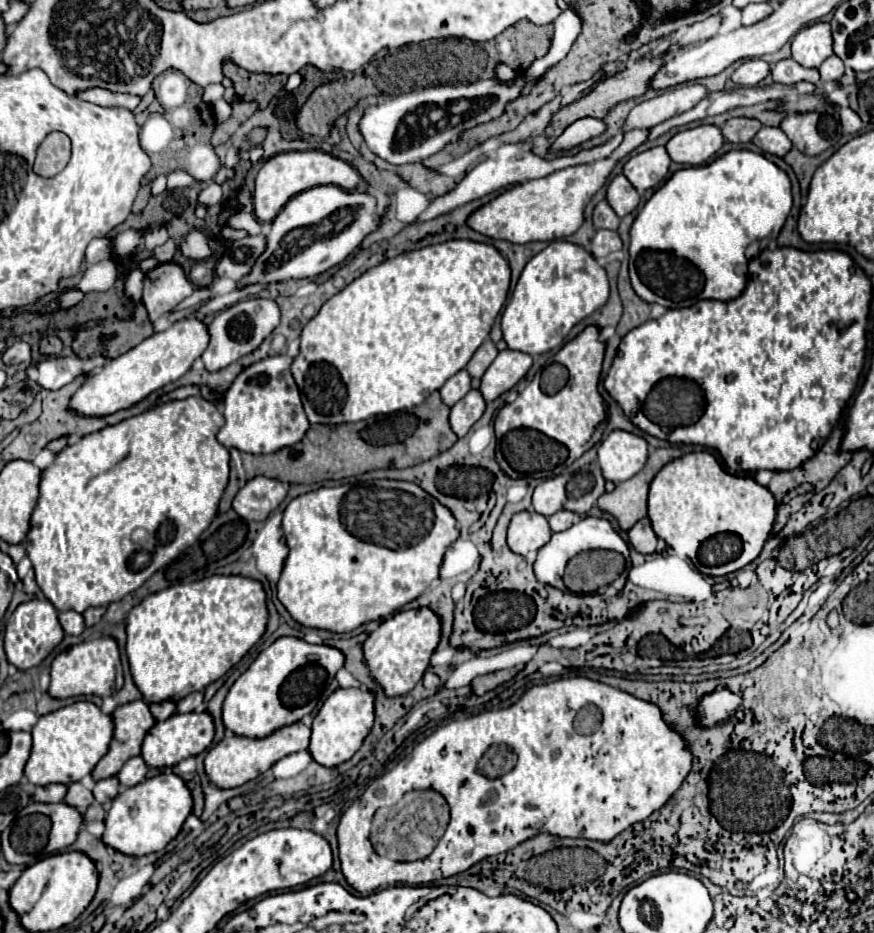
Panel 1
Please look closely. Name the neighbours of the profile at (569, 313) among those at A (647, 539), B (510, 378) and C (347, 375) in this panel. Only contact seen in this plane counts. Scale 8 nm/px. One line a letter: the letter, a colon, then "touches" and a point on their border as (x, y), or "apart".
A: apart
B: touches (521, 351)
C: touches (505, 304)

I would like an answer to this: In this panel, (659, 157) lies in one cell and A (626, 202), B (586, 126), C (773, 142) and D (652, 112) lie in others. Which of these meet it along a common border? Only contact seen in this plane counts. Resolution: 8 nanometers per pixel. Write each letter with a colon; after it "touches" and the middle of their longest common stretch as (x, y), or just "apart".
A: touches (631, 184)
B: apart
C: apart
D: apart

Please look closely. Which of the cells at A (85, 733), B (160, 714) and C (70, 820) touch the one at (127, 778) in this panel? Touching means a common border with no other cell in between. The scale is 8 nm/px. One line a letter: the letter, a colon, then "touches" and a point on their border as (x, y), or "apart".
A: apart
B: apart
C: apart

